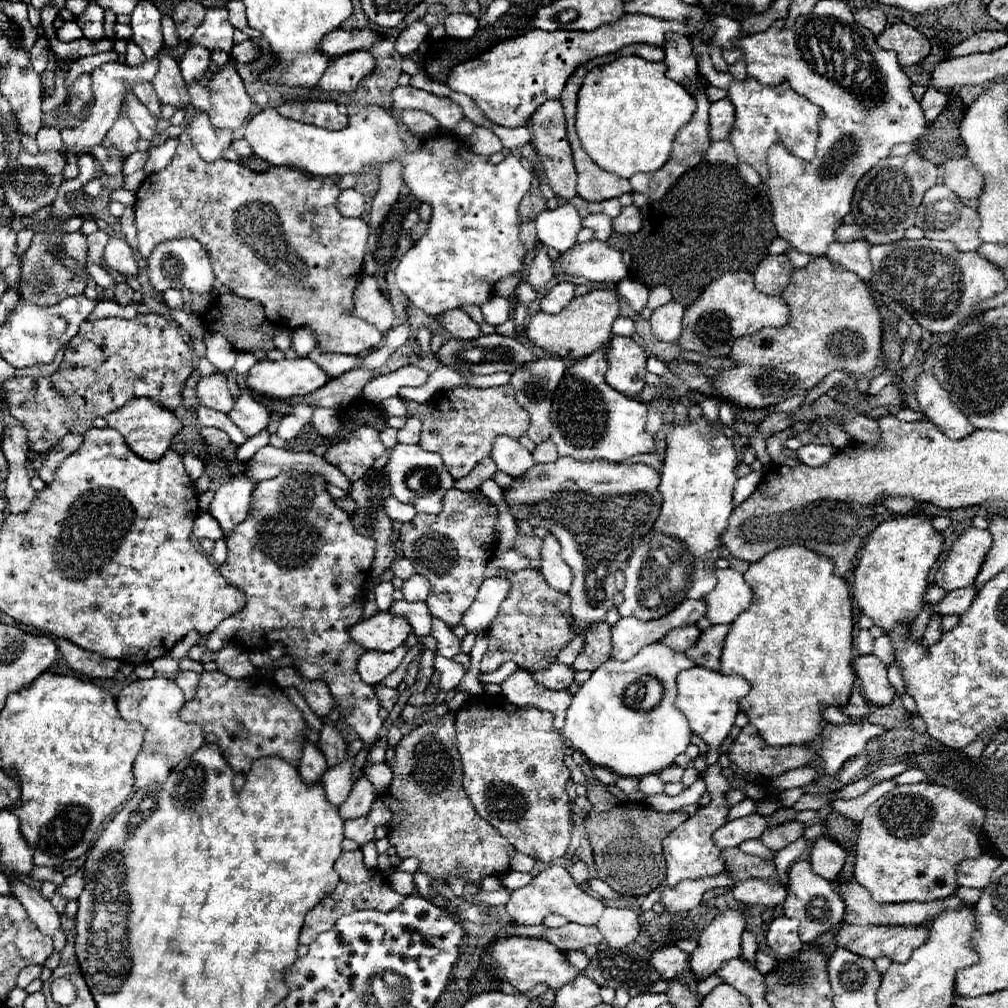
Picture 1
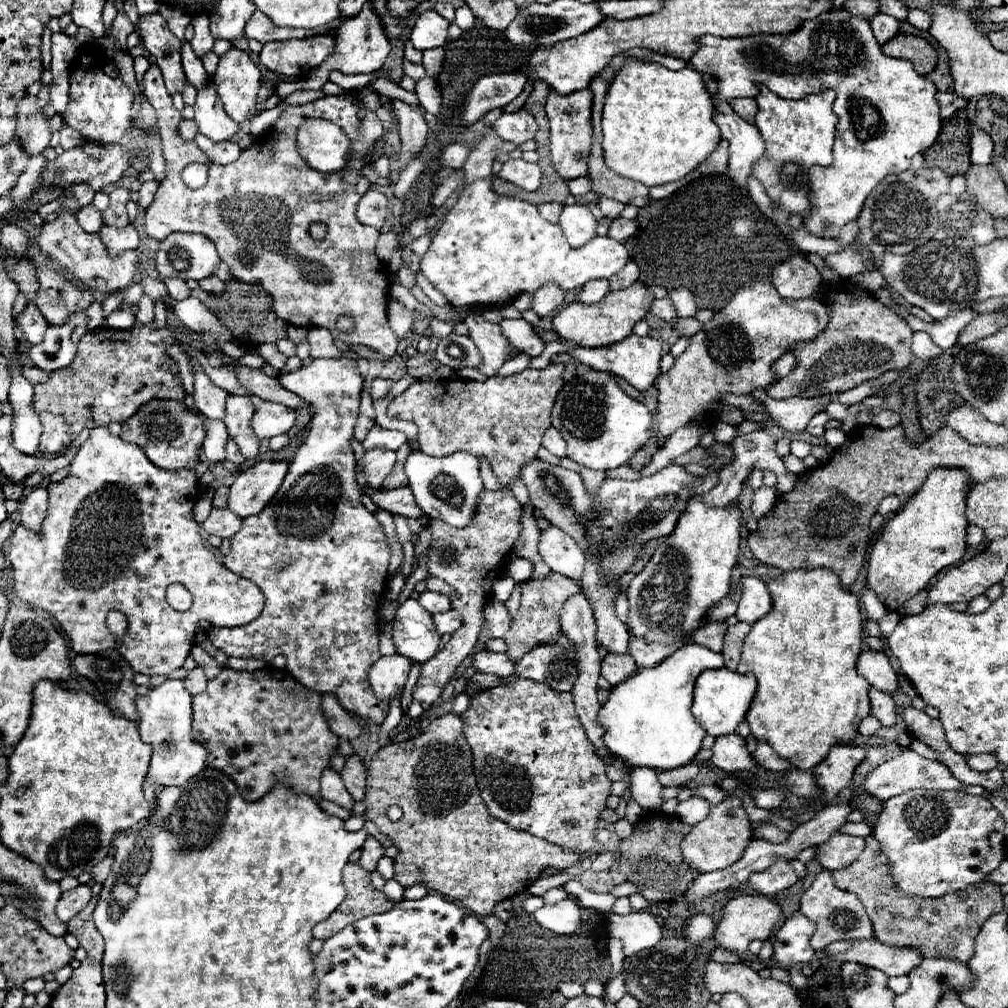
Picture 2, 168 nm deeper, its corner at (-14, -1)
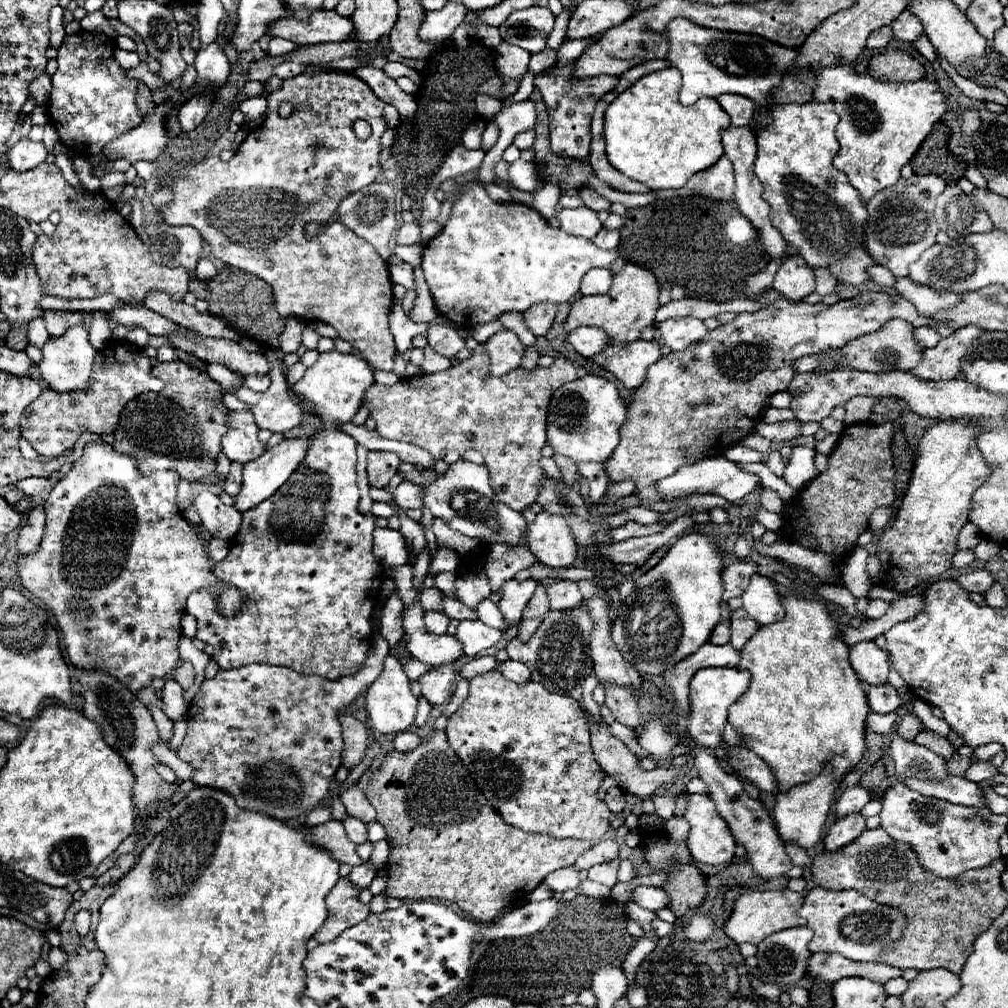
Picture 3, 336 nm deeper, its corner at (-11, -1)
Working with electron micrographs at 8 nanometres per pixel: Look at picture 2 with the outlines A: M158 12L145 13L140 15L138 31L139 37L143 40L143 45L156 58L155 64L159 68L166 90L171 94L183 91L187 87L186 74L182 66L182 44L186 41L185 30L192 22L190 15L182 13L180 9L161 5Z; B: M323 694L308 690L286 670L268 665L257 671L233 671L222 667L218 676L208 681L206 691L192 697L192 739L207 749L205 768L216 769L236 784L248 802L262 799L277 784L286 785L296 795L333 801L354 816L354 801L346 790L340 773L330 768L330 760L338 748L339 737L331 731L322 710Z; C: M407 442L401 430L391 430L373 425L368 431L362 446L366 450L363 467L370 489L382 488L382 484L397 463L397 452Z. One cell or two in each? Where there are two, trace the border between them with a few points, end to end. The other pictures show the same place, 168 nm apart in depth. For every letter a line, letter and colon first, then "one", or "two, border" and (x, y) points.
A: two, border (157, 12), (163, 17), (169, 30), (182, 43)
B: two, border (329, 768), (320, 775), (320, 797)
C: two, border (366, 450), (370, 448), (387, 448), (396, 452)

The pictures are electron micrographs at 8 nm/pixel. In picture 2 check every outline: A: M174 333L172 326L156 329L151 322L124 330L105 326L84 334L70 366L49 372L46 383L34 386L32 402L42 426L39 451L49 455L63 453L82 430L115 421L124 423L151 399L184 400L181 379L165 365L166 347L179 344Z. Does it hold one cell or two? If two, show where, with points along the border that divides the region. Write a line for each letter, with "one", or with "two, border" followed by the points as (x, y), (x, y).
A: one

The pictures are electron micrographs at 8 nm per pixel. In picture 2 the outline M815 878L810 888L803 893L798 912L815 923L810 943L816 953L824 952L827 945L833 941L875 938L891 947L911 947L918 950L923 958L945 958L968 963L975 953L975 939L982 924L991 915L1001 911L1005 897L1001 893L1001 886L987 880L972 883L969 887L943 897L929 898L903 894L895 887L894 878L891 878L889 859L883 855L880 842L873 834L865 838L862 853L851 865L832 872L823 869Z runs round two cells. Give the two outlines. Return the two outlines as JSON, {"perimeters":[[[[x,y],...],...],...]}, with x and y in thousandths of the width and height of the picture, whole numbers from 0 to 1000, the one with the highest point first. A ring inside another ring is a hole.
{"perimeters":[[[[863,827],[858,831],[858,839],[844,858],[824,865],[829,880],[848,886],[855,894],[866,918],[868,932],[884,939],[904,939],[911,942],[916,950],[938,950],[960,955],[967,945],[967,932],[974,917],[983,908],[993,904],[996,897],[996,888],[993,879],[982,874],[964,876],[952,884],[936,888],[936,890],[910,890],[910,888],[896,887],[888,880],[887,871],[884,871],[882,852],[876,848],[873,835]]],[[[816,862],[809,871],[804,881],[797,886],[792,904],[809,916],[804,934],[809,944],[817,944],[826,934],[868,931],[865,915],[853,891],[848,886],[831,882],[821,862]]]]}

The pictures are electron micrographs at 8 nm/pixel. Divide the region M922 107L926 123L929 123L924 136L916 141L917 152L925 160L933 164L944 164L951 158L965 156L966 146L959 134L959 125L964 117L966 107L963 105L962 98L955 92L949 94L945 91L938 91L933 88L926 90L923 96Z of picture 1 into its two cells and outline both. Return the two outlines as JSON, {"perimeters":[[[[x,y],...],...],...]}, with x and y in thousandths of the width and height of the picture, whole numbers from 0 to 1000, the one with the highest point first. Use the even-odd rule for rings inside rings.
{"perimeters":[[[[922,87],[917,92],[915,100],[916,113],[919,122],[924,122],[929,119],[929,116],[933,114],[935,108],[938,106],[940,97],[938,90],[931,90],[926,87]]],[[[942,91],[939,97],[938,106],[927,121],[922,122],[919,132],[908,143],[910,151],[926,163],[937,163],[943,157],[957,155],[959,150],[951,133],[958,106],[947,91]]]]}

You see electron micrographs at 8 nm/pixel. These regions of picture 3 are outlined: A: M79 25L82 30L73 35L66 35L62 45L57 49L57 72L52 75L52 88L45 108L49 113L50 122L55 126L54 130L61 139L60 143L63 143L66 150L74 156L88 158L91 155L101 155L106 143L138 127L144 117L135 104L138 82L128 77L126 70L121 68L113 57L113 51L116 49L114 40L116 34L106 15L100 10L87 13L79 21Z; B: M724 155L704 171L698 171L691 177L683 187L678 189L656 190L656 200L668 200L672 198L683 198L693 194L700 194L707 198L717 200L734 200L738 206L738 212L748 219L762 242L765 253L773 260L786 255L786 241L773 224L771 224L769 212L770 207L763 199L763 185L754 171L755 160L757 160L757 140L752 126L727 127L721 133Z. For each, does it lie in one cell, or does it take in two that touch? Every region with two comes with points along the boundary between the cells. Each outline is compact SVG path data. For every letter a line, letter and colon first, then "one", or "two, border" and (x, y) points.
A: two, border (82, 30), (101, 31), (113, 38)
B: two, border (724, 155), (730, 161), (733, 169), (734, 199)

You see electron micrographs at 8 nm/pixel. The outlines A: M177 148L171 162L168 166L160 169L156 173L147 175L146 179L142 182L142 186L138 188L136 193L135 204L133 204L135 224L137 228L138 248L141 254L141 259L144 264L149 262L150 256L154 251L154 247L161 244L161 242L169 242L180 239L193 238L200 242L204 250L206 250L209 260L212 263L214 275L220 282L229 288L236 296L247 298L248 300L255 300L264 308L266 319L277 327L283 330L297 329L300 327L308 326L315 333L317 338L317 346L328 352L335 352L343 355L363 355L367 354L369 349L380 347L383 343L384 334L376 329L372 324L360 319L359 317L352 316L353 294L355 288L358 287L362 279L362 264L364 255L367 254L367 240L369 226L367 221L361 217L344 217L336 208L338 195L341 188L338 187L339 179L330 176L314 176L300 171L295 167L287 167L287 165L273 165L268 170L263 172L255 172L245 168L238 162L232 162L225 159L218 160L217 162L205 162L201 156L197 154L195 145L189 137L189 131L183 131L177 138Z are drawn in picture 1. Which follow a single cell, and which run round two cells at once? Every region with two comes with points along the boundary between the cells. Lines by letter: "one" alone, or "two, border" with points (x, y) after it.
A: one

